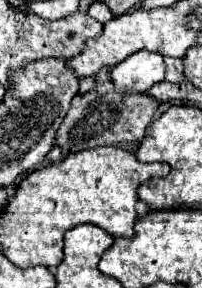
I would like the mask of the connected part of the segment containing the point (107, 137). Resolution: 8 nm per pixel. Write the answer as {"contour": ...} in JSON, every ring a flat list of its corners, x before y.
{"contour":[[102,69,96,75,96,87,84,95,76,95,72,99,72,107,66,113,58,133,56,145,64,153,78,153,82,149,92,149,100,145,118,145,122,141,140,141,146,133,146,127,152,121,152,115,158,109,158,103,148,95,118,95,114,91,110,69]]}

